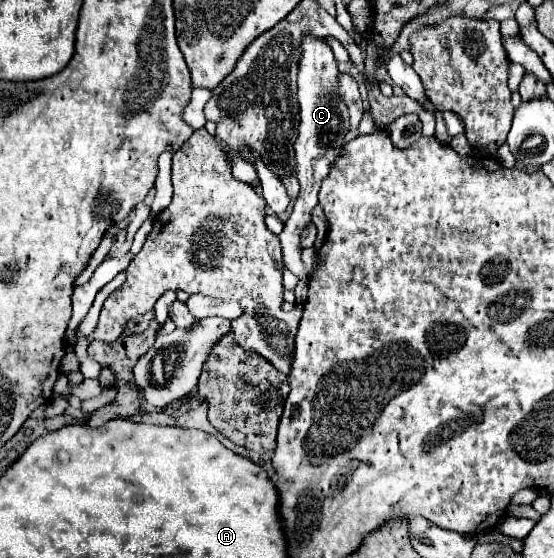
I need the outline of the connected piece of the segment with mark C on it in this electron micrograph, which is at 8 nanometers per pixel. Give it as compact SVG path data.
M307 35L303 39L303 55L299 61L299 81L297 81L301 123L299 123L299 135L295 141L295 161L297 161L297 177L299 177L301 193L295 201L291 216L285 223L285 231L279 235L283 243L283 261L287 269L299 279L307 277L301 263L301 237L299 235L311 222L311 213L317 205L319 185L329 173L329 167L335 161L335 157L339 157L341 147L345 145L345 133L349 131L349 113L337 93L337 75L339 75L339 69L337 69L337 63L329 45L323 39L313 39Z

